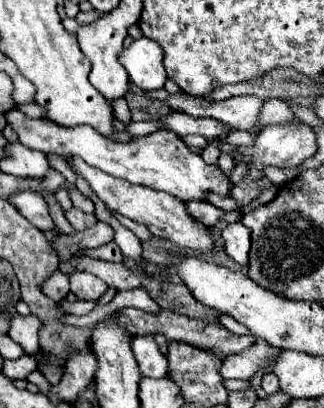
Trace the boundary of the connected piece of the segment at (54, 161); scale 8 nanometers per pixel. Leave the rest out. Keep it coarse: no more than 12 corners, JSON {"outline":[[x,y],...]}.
{"outline":[[48,155],[51,168],[64,175],[76,188],[75,173],[67,160],[59,155]]}

